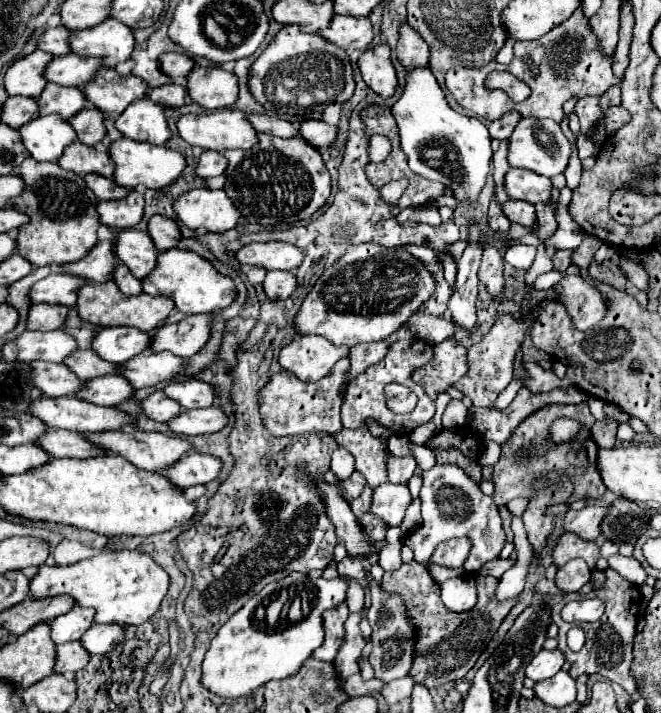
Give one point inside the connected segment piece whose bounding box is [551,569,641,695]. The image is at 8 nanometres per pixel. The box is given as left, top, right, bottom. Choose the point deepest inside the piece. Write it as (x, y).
(607, 650)

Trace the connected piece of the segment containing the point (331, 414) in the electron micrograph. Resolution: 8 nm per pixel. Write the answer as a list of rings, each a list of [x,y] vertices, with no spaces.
[[[349,359],[335,365],[335,371],[317,383],[303,383],[291,371],[279,371],[271,377],[267,387],[259,393],[261,419],[271,435],[303,435],[303,433],[327,433],[335,435],[343,429],[341,405],[345,399],[345,383],[349,373]]]

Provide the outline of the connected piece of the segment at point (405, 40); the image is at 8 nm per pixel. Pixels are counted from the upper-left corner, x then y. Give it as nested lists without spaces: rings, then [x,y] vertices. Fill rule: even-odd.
[[[407,23],[401,25],[401,39],[397,45],[397,57],[407,71],[413,71],[417,67],[425,67],[425,69],[431,67],[431,63],[429,63],[431,55],[429,55],[427,43],[423,43],[419,33],[413,31]]]

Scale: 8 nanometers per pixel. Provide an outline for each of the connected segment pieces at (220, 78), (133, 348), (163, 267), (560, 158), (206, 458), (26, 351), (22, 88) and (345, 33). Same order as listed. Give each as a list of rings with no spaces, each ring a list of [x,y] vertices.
[[[195,67],[187,79],[189,97],[203,109],[223,109],[239,99],[237,75],[221,67]]]
[[[107,327],[101,329],[93,339],[93,351],[97,351],[99,357],[119,365],[145,353],[149,345],[151,335],[135,327]]]
[[[169,249],[165,253],[159,253],[159,263],[155,271],[149,275],[149,279],[143,281],[143,291],[149,295],[171,297],[175,301],[175,307],[185,315],[213,313],[225,309],[237,297],[235,283],[231,281],[231,277],[221,275],[205,257],[185,249]]]
[[[521,119],[509,137],[509,165],[517,169],[535,171],[543,177],[555,177],[565,173],[571,157],[571,143],[553,119]]]
[[[193,451],[191,455],[187,455],[187,459],[181,459],[179,465],[175,465],[167,471],[161,471],[161,473],[167,475],[171,479],[171,483],[185,489],[185,487],[193,487],[193,485],[211,483],[213,479],[219,477],[221,467],[223,467],[221,459]]]
[[[25,331],[19,339],[3,347],[3,359],[53,361],[63,363],[77,351],[77,341],[65,331]]]
[[[33,51],[31,55],[15,61],[5,73],[5,89],[10,96],[39,97],[47,87],[45,67],[51,63],[53,55],[47,51]]]
[[[335,15],[335,19],[331,19],[331,27],[327,27],[327,31],[319,31],[319,35],[345,51],[365,51],[373,41],[373,25],[369,19]]]

